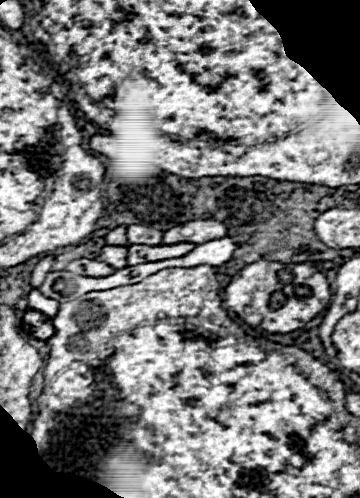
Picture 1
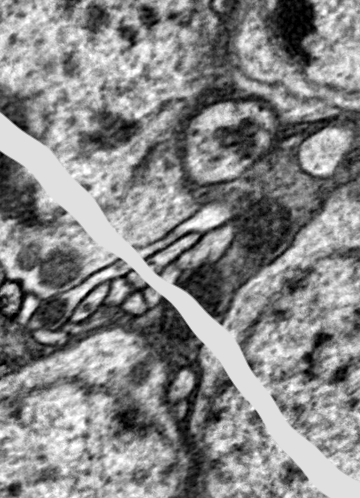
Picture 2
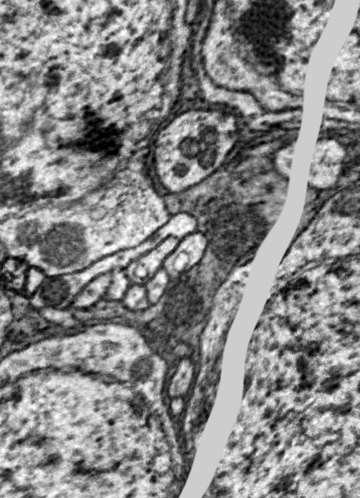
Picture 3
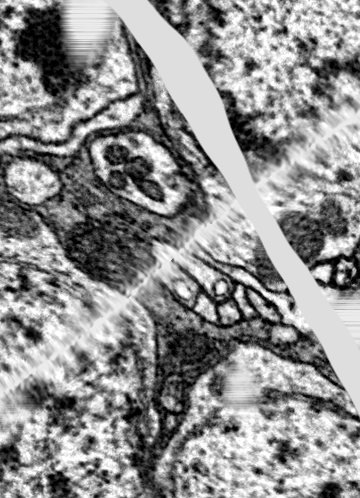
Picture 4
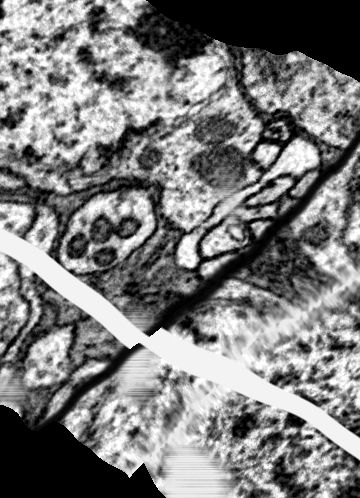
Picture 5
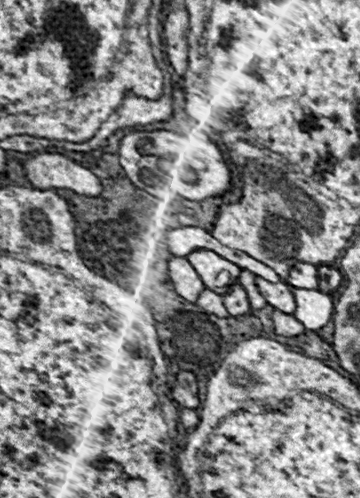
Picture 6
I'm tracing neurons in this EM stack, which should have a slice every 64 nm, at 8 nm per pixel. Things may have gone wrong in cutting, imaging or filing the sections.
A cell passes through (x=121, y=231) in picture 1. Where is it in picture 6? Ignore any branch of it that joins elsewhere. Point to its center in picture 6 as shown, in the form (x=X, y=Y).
(x=236, y=302)

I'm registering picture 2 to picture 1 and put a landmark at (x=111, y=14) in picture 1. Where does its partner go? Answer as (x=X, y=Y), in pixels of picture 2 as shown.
(x=274, y=478)

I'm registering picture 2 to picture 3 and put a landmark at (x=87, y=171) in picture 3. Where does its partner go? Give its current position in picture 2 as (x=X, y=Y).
(x=108, y=167)

